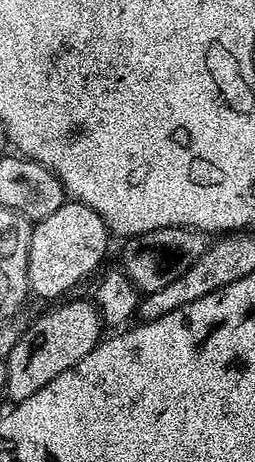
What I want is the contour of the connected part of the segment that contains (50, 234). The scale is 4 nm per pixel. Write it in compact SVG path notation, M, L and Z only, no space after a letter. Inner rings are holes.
M66 200L58 212L35 223L30 236L28 257L28 285L31 293L40 298L56 298L72 290L83 278L95 275L101 269L100 261L108 250L110 231L108 225L90 208L81 202Z

